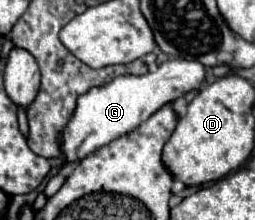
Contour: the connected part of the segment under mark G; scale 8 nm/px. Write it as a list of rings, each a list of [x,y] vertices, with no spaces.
[[[175,58],[165,60],[161,66],[157,66],[153,72],[147,72],[145,76],[119,76],[101,88],[91,88],[77,100],[75,114],[63,130],[61,150],[67,162],[81,160],[87,154],[95,152],[97,148],[109,144],[111,140],[131,132],[165,104],[171,104],[177,98],[193,90],[199,90],[203,86],[203,80],[205,80],[205,66],[201,62]]]

